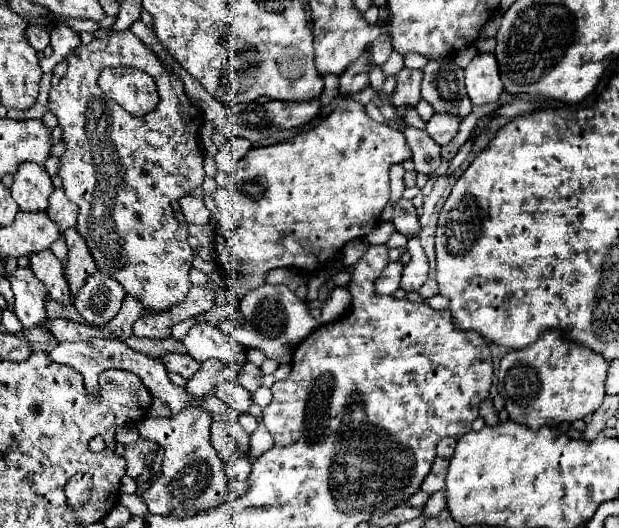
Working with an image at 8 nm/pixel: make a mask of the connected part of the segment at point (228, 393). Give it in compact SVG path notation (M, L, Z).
M238 381L222 383L220 389L216 389L216 397L222 399L232 409L236 409L238 413L246 413L252 405L252 393L246 391Z

